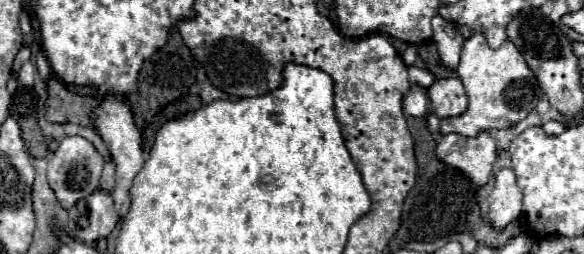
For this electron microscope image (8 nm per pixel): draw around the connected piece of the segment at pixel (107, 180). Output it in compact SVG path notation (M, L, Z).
M108 159L108 161L104 161L104 169L102 169L102 179L100 179L100 187L102 189L108 189L108 191L112 191L112 187L114 187L114 161L112 159Z

